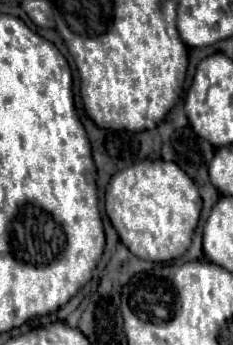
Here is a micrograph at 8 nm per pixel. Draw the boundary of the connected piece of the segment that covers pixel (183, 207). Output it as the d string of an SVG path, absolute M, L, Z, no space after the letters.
M143 160L111 178L105 192L105 212L119 240L137 258L167 262L187 252L199 222L201 196L193 180L175 162Z

